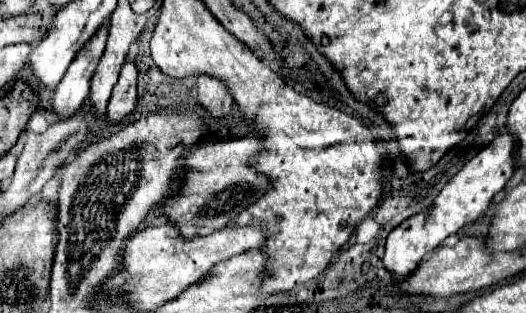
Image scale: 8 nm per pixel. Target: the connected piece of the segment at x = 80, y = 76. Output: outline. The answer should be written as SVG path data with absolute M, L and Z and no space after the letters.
M108 22L88 40L88 44L76 54L70 68L66 70L62 82L54 90L52 110L60 120L70 118L90 94L90 78L98 66L98 60L104 52L108 36Z

